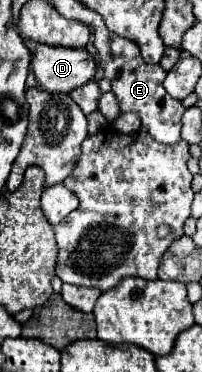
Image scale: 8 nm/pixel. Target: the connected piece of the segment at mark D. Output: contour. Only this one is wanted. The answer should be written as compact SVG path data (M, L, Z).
M40 44L32 56L38 86L48 92L70 92L88 84L96 74L96 60L86 48L56 48Z

